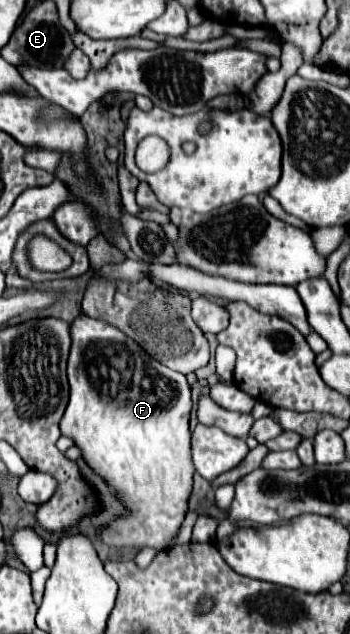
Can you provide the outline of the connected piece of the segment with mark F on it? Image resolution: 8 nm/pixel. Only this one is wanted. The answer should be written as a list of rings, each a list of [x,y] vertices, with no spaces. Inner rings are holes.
[[[78,315],[72,321],[68,381],[70,401],[60,421],[60,431],[74,441],[82,451],[82,459],[106,481],[128,511],[100,527],[96,531],[98,539],[110,547],[152,547],[156,551],[172,547],[188,513],[188,499],[196,473],[190,451],[190,413],[194,403],[186,375],[172,371],[146,355],[144,349],[120,329],[100,319]]]

